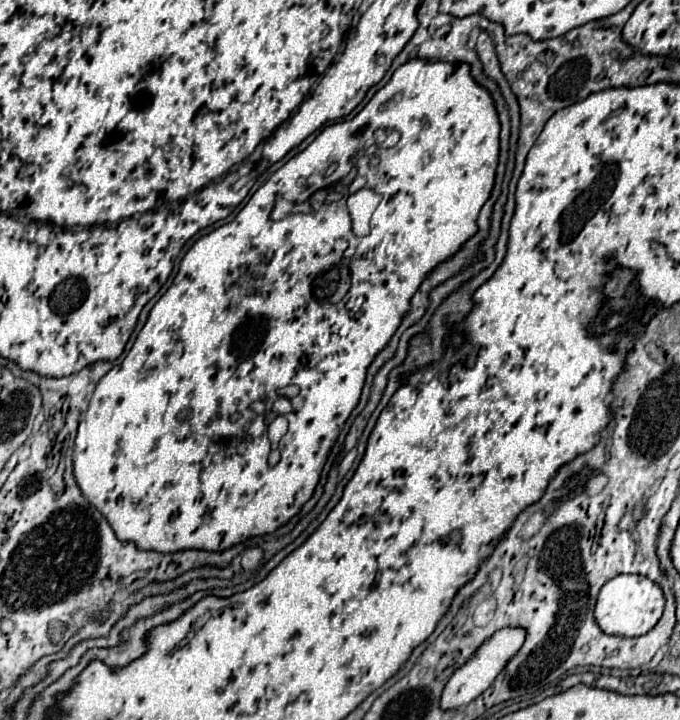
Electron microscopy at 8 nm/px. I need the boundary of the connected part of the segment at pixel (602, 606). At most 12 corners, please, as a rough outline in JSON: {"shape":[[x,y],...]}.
{"shape":[[640,574],[602,586],[604,634],[636,638],[658,624],[664,594]]}

